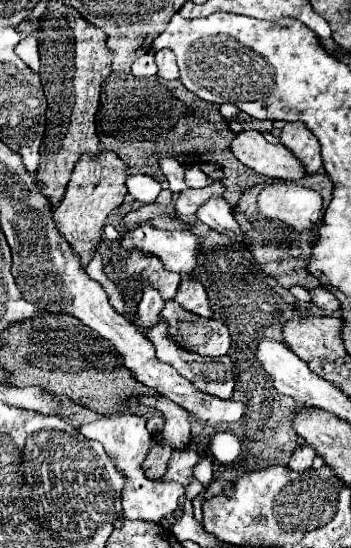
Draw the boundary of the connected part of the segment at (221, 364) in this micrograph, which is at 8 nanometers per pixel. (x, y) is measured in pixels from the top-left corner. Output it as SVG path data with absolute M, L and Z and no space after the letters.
M159 321L153 329L149 329L145 333L145 337L155 345L157 349L157 359L163 363L169 363L171 367L175 367L185 379L189 379L191 383L195 383L195 387L203 393L215 395L219 399L231 399L233 395L233 385L235 385L235 373L233 373L233 361L231 357L219 357L219 359L211 359L211 357L203 357L203 355L195 355L189 353L185 349L181 349L169 335L167 335L167 325L163 321Z

